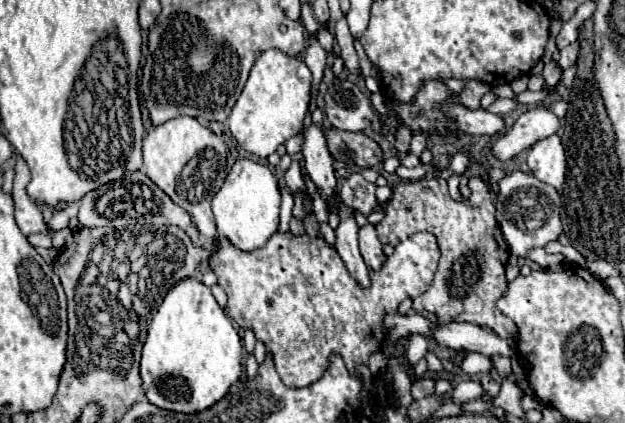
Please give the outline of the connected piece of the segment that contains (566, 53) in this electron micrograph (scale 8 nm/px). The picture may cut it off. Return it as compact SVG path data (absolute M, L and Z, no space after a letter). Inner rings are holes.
M575 42L575 44L569 44L567 48L563 48L561 50L561 58L559 58L559 66L565 70L565 68L569 68L575 60L577 60L577 56L579 56L579 44Z

